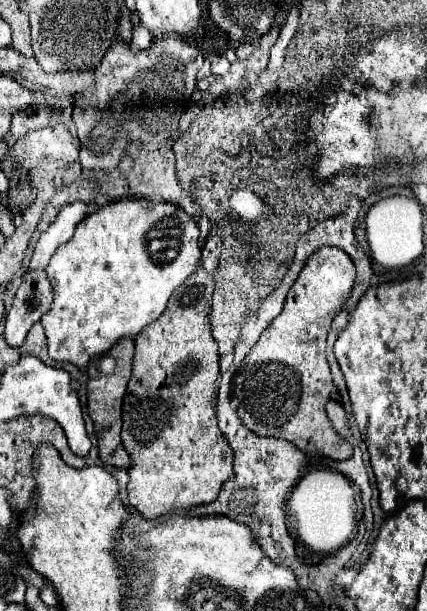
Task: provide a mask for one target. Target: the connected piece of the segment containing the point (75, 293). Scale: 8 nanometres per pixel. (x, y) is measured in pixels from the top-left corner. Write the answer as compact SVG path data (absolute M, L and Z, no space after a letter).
M122 196L88 214L76 226L68 244L54 252L46 268L54 290L54 302L40 318L48 338L48 356L58 362L70 362L78 368L86 368L94 356L106 354L106 350L110 350L120 338L134 338L142 328L154 322L160 312L166 310L172 292L198 268L198 264L198 224L174 204L156 204L146 198Z

